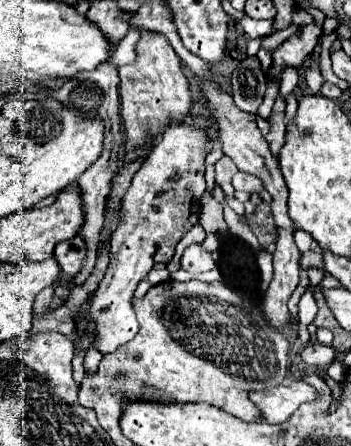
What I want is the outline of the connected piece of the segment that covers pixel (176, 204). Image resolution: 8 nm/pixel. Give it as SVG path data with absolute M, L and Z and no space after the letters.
M187 119L165 129L121 199L119 223L111 237L109 267L87 313L97 325L95 347L101 353L111 353L137 335L139 325L131 303L133 291L155 263L169 263L173 259L179 239L199 221L201 195L205 193L205 143L209 139L205 127L203 119Z

